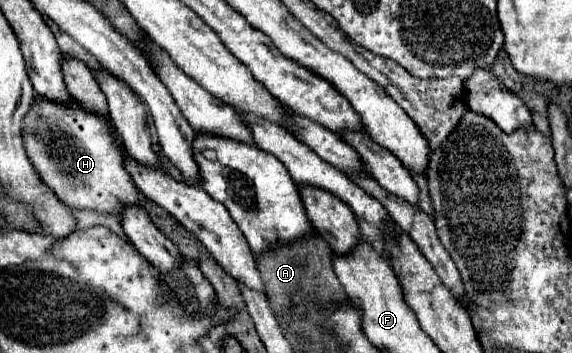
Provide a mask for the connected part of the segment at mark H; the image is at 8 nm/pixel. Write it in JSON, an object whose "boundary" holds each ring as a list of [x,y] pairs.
{"boundary":[[[34,94],[32,106],[22,118],[20,128],[24,150],[34,170],[60,202],[74,210],[92,210],[98,216],[114,216],[118,222],[122,222],[126,208],[136,206],[144,210],[150,220],[164,232],[164,236],[168,236],[174,244],[198,248],[198,238],[190,230],[176,226],[172,216],[150,214],[150,206],[144,202],[144,194],[138,190],[124,166],[126,154],[124,146],[120,144],[120,136],[108,124],[110,122],[104,116],[100,118],[98,112],[86,110],[74,98],[70,102],[54,102],[46,96]]]}

